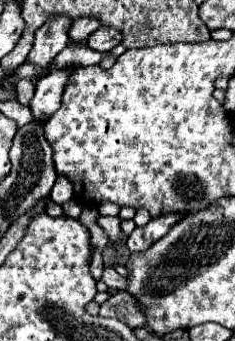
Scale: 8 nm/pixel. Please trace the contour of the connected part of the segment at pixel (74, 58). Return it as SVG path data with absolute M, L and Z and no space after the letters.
M73 45L67 47L55 57L53 67L73 67L73 65L97 65L103 57L109 57L111 53L99 53L89 49L87 45Z

